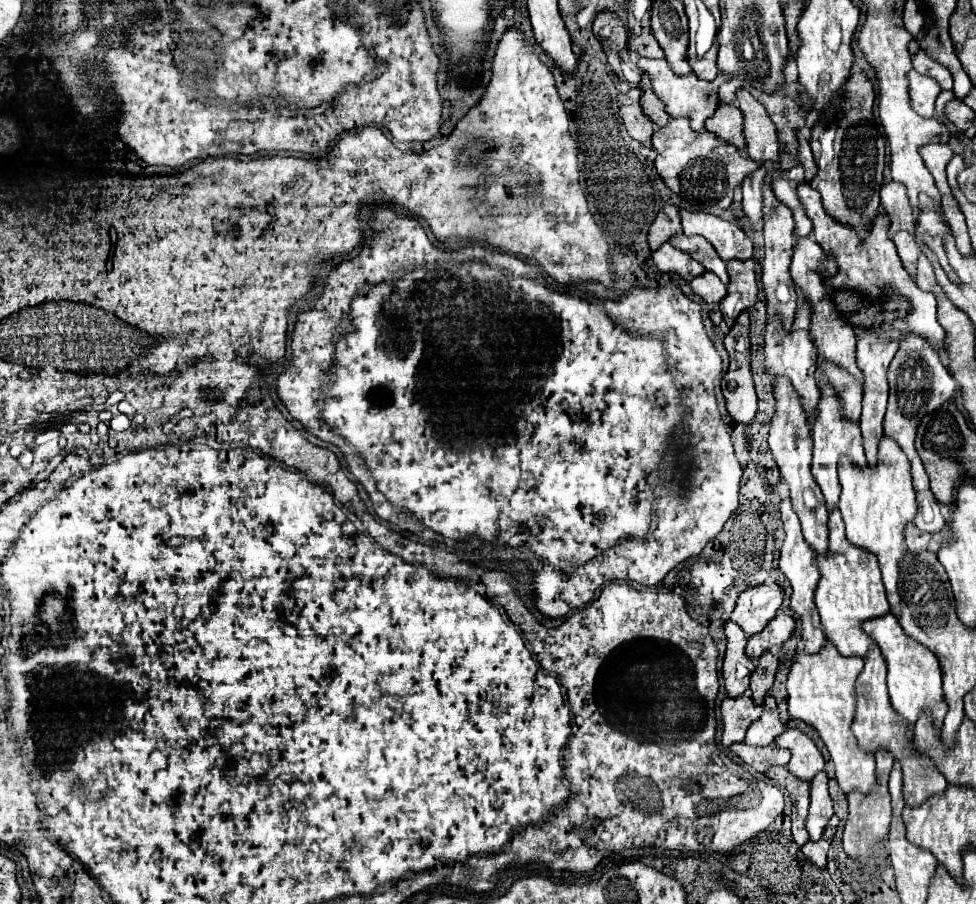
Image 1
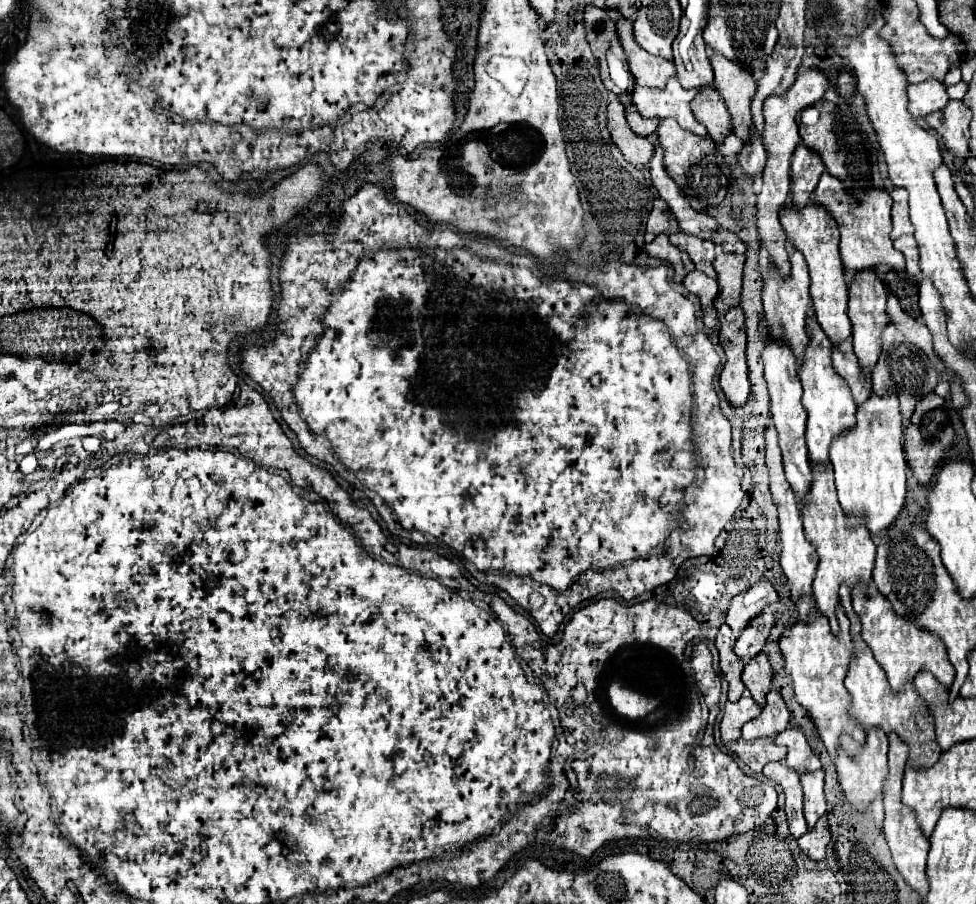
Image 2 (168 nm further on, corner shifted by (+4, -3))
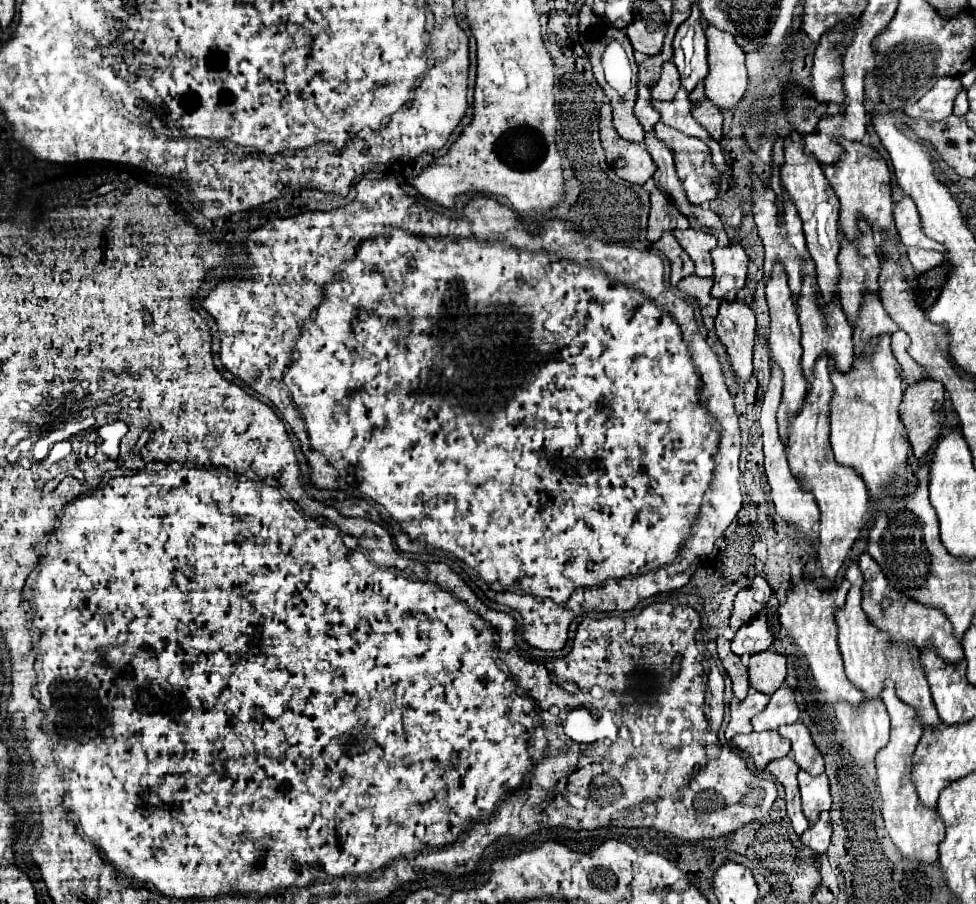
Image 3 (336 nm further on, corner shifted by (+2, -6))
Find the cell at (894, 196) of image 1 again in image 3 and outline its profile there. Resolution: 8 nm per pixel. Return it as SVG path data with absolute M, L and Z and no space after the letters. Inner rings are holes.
M904 198L902 202L896 204L894 208L894 222L898 228L898 236L902 240L904 246L916 246L916 248L934 248L938 252L946 252L946 248L942 244L938 244L936 240L928 238L922 230L922 222L920 222L920 214L916 204L912 202L912 198Z

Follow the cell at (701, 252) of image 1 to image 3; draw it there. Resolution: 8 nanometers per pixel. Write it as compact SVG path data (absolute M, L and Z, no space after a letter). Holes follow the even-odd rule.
M676 230L674 232L676 240L680 242L680 246L684 246L686 254L690 256L690 260L696 266L696 274L698 276L712 276L714 268L712 268L712 258L710 252L716 248L716 238L712 234L700 232L700 230Z

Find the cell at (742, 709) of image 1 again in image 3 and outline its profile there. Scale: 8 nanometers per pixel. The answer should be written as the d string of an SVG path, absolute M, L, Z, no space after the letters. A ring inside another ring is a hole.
M750 690L744 700L734 698L730 702L730 722L728 722L728 728L726 728L726 740L734 738L736 734L750 732L752 730L750 720L758 712L762 712L768 706L768 702L770 702L770 696L764 696L758 690Z

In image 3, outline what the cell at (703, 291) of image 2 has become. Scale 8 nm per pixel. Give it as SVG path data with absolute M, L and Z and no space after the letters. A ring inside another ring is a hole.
M688 276L688 278L684 278L684 280L680 280L678 282L678 290L680 292L684 292L684 294L688 294L688 296L692 296L692 298L696 298L702 306L706 306L708 302L710 302L710 288L712 288L712 284L714 284L714 280L712 278L700 278L700 276Z

